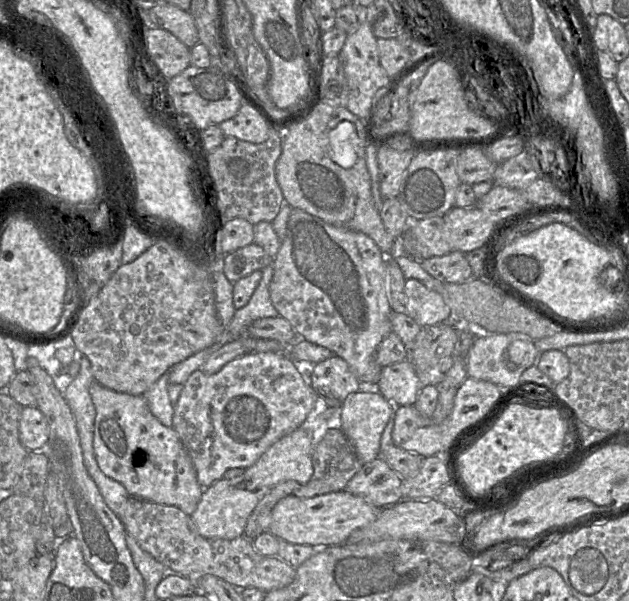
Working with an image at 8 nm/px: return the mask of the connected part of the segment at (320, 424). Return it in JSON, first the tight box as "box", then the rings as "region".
{"box":[300,396,341,446],"region":[[[317,396],[314,408],[300,426],[313,433],[314,446],[329,429],[341,429],[341,407],[329,407],[325,401]]]}

